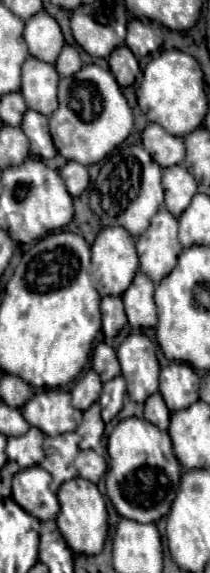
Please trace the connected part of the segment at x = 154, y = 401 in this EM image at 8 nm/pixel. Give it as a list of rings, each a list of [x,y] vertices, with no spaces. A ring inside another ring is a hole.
[[[159,393],[151,395],[145,401],[145,419],[153,425],[157,425],[161,431],[167,431],[169,427],[169,409],[165,407],[165,401],[161,399]]]

